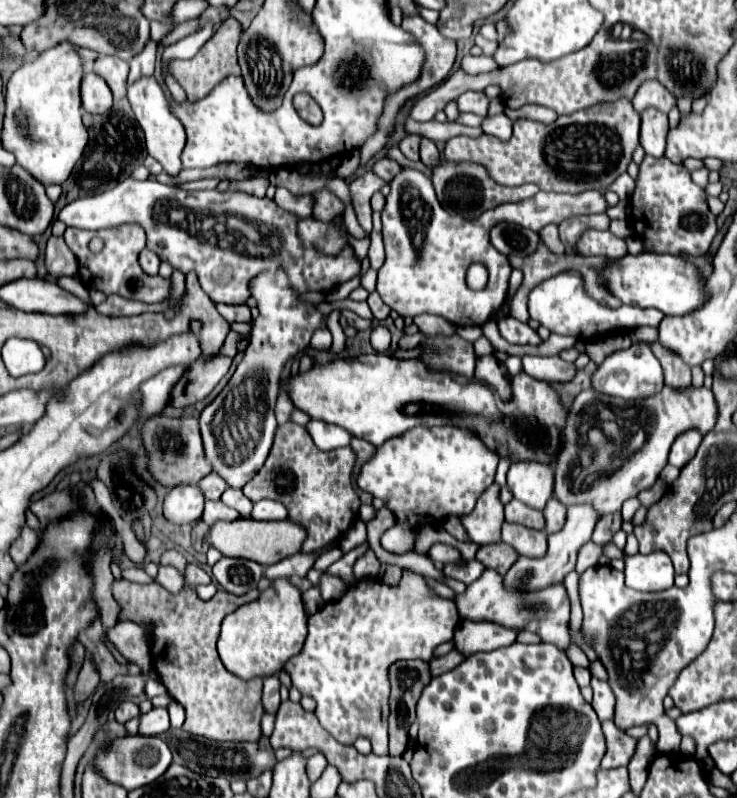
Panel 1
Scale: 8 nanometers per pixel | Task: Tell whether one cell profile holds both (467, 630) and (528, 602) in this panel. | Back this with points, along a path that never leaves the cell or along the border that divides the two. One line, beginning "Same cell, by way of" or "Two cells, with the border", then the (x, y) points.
Two cells, with the border (461, 620), (469, 619), (470, 621), (477, 622), (494, 622), (500, 623), (501, 626), (506, 626), (509, 628), (518, 628), (521, 630)

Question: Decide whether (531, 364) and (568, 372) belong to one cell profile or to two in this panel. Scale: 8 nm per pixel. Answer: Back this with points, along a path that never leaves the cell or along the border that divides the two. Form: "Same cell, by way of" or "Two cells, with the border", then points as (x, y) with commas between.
Same cell, by way of (549, 368)

